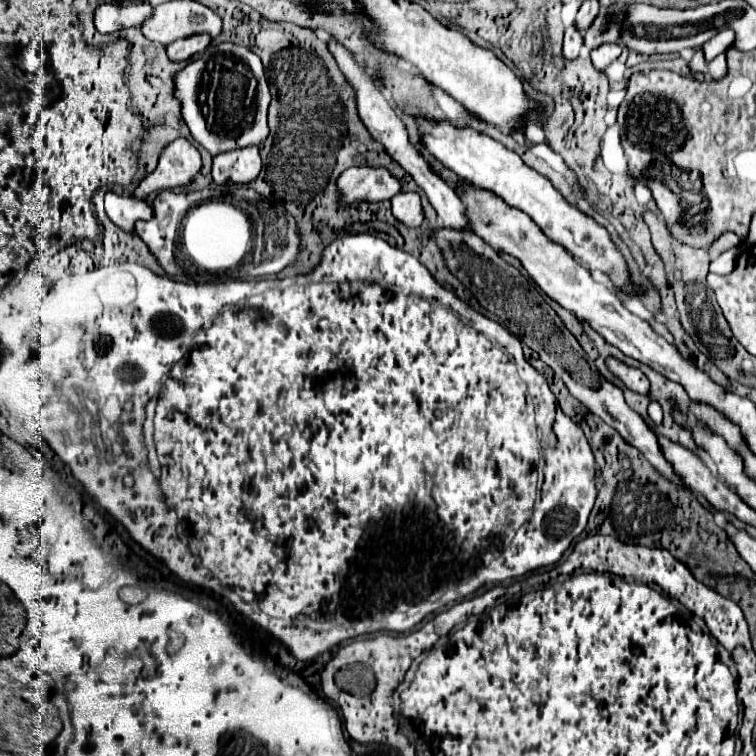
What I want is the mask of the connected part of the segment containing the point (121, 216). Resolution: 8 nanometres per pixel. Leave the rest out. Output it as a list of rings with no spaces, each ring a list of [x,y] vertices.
[[[107,191],[105,195],[105,211],[109,219],[119,225],[121,229],[133,231],[135,223],[139,219],[149,221],[153,217],[153,209],[147,205],[145,199],[139,199],[135,195],[119,195],[115,191]]]

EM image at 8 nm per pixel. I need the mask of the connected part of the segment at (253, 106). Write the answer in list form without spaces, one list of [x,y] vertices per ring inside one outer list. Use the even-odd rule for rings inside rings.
[[[235,43],[209,45],[195,61],[187,63],[181,71],[173,75],[173,97],[181,105],[181,117],[189,127],[193,139],[201,147],[205,147],[211,155],[249,147],[249,145],[259,145],[269,135],[269,127],[267,127],[267,109],[271,103],[269,83],[261,59],[249,47]]]

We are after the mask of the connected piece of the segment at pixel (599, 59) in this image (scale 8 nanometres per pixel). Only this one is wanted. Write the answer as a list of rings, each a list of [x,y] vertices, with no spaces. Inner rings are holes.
[[[605,43],[605,45],[599,45],[591,51],[591,61],[593,61],[593,67],[595,69],[605,69],[611,61],[615,61],[617,57],[621,55],[621,47],[619,43]]]

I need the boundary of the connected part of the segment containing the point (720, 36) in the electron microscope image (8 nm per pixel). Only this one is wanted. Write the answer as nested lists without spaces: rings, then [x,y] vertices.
[[[721,31],[721,33],[717,33],[715,37],[711,37],[711,39],[703,45],[705,59],[715,59],[715,57],[717,57],[719,53],[723,53],[733,41],[735,41],[735,33],[733,33],[733,31]]]

